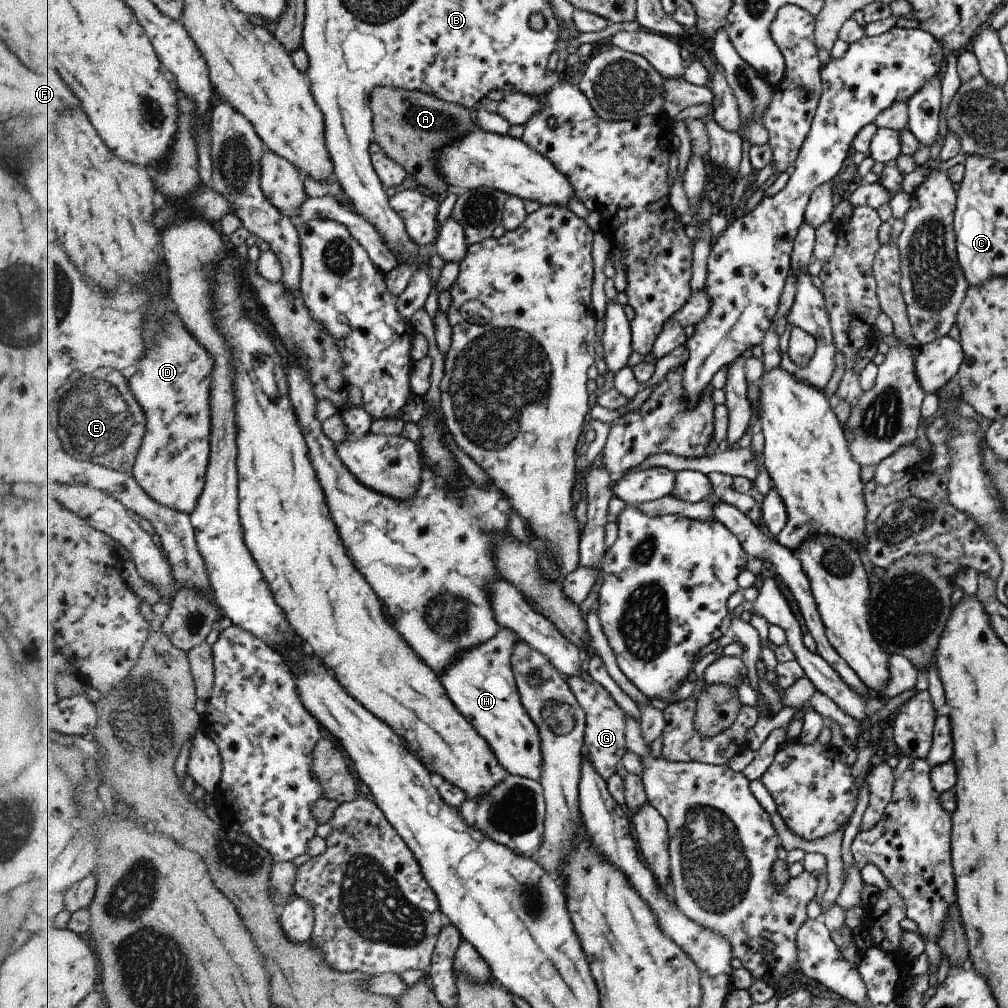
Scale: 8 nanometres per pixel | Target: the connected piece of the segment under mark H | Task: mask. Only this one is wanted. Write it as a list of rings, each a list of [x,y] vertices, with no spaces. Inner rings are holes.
[[[502,628],[492,640],[462,654],[441,679],[457,707],[489,740],[510,774],[541,781],[545,774],[541,730],[523,703],[513,667],[513,654],[520,642],[517,632]]]

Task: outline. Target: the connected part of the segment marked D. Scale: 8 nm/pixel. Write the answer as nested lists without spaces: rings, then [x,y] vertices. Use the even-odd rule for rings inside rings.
[[[176,314],[167,315],[167,323],[165,324],[166,330],[162,331],[157,337],[157,344],[150,349],[148,347],[148,352],[144,356],[138,366],[138,371],[130,378],[131,388],[134,391],[134,394],[137,396],[137,399],[140,401],[140,404],[145,408],[148,427],[145,443],[142,445],[141,455],[137,460],[135,466],[134,475],[138,479],[138,482],[146,489],[146,492],[150,493],[150,496],[153,496],[160,504],[166,505],[167,507],[178,509],[179,511],[192,514],[198,505],[201,503],[202,495],[207,485],[209,466],[213,456],[213,447],[212,447],[212,434],[213,434],[213,406],[212,406],[212,390],[210,390],[210,382],[212,382],[212,370],[214,370],[214,358],[212,354],[188,332],[188,328],[184,326],[184,322],[176,316]]]

